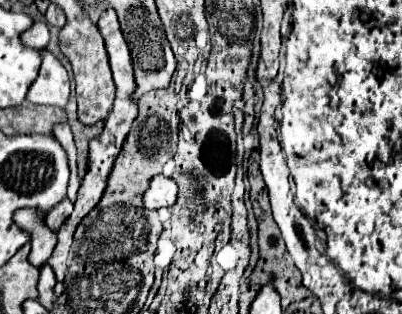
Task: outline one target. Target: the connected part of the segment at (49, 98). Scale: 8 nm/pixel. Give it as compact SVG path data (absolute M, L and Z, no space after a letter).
M38 51L38 53L42 53L40 73L32 83L26 99L36 105L52 105L58 109L66 109L68 97L72 93L68 71L50 51Z

